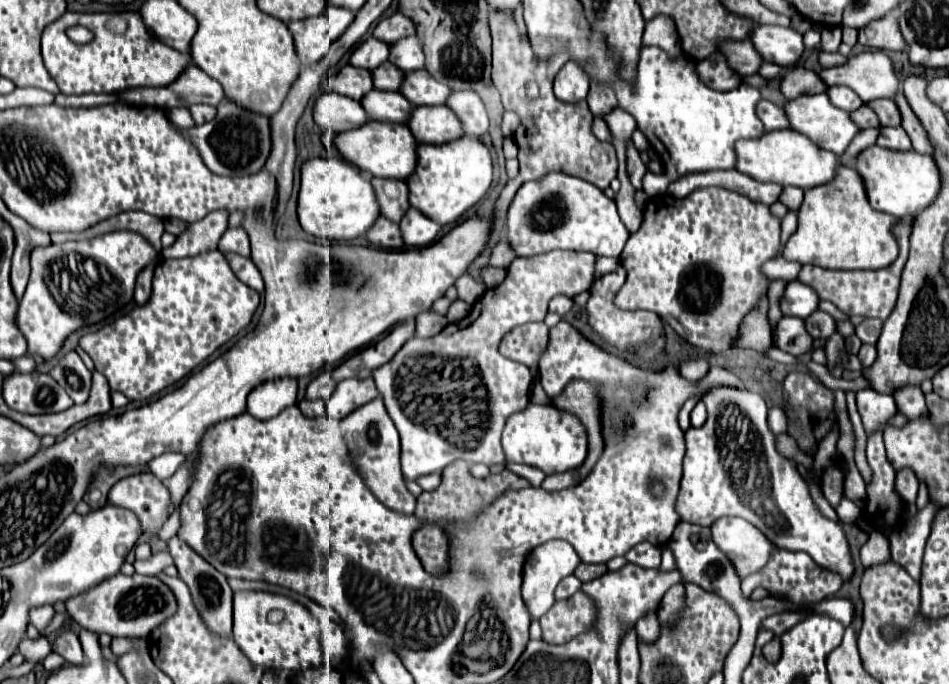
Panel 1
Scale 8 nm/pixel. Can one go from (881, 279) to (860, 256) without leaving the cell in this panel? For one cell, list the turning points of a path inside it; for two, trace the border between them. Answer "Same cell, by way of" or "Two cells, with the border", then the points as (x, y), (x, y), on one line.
Two cells, with the border (823, 268), (841, 271), (884, 269), (886, 266), (891, 266), (892, 262), (895, 262), (899, 256), (899, 241), (897, 241), (896, 237)

